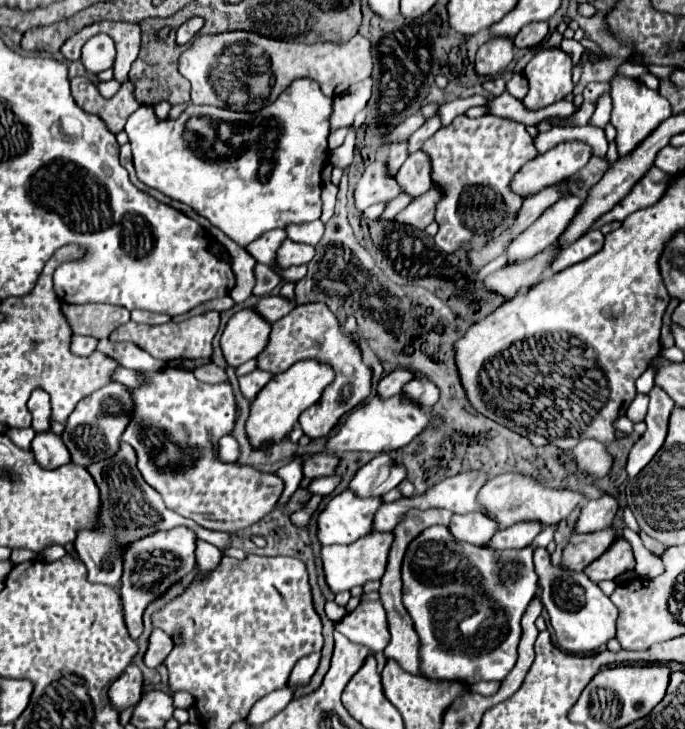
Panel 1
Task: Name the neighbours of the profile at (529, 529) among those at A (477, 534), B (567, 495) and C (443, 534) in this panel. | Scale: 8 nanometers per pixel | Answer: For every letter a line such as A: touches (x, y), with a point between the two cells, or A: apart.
A: touches (492, 537)
B: touches (523, 521)
C: touches (507, 548)

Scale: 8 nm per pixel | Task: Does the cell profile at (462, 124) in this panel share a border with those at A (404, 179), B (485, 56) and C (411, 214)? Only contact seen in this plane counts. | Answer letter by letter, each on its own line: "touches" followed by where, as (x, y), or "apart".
A: touches (429, 166)
B: apart
C: touches (437, 200)

